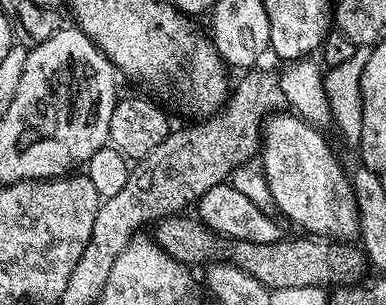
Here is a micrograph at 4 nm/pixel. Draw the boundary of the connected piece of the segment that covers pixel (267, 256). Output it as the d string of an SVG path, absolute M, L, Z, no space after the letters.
M176 215L154 222L153 240L173 259L188 267L206 267L212 263L230 263L241 271L253 275L257 283L265 288L281 287L346 287L354 285L368 276L369 258L358 244L343 239L320 239L314 235L288 236L273 243L249 243L221 239L219 234L211 232L202 221L194 216Z

